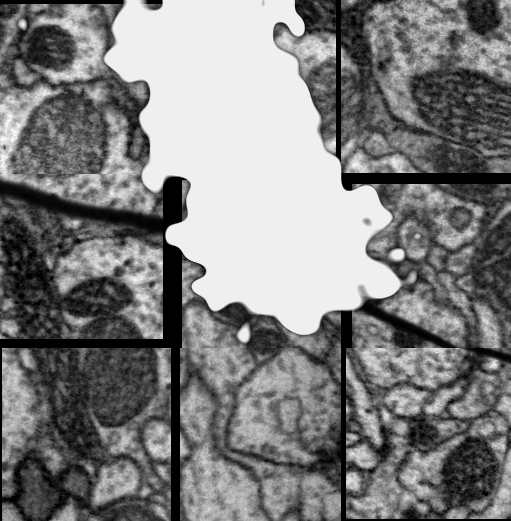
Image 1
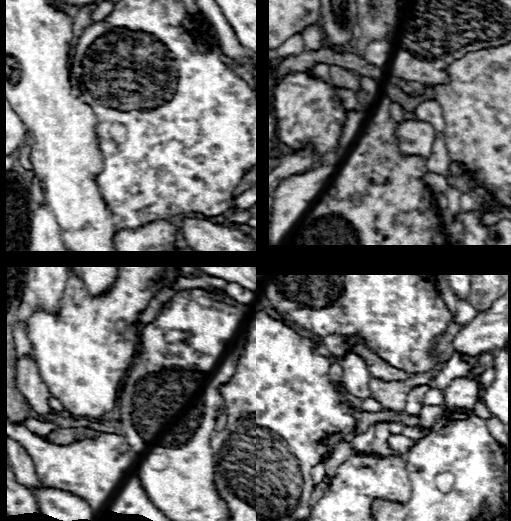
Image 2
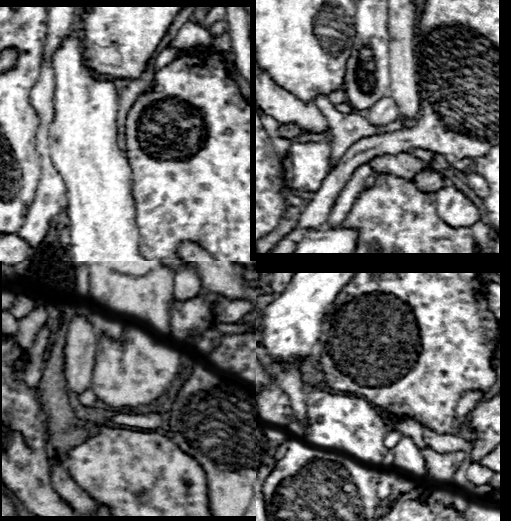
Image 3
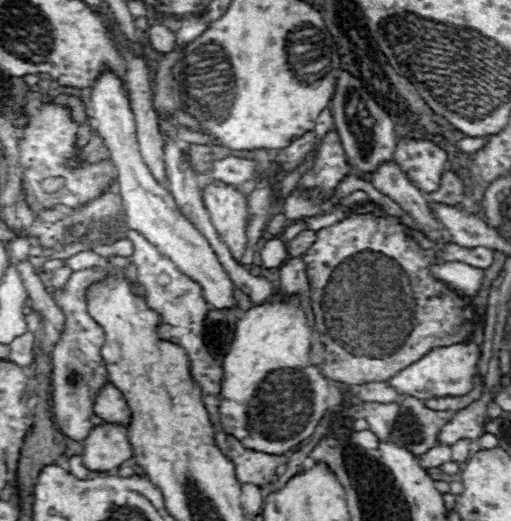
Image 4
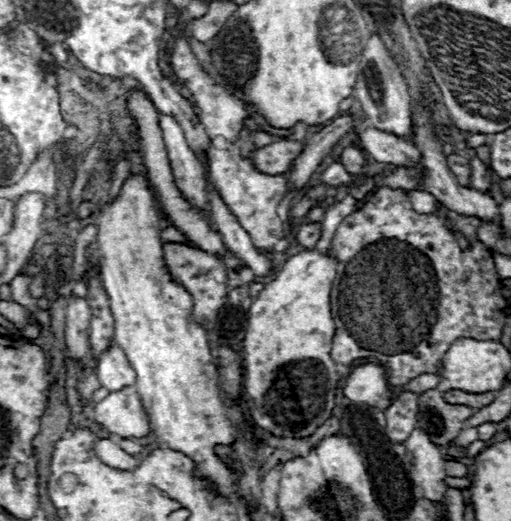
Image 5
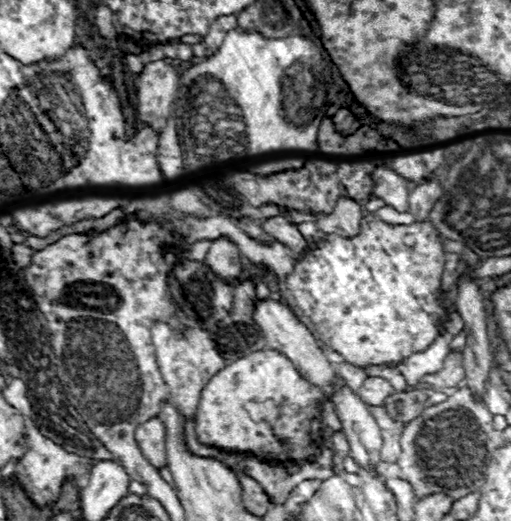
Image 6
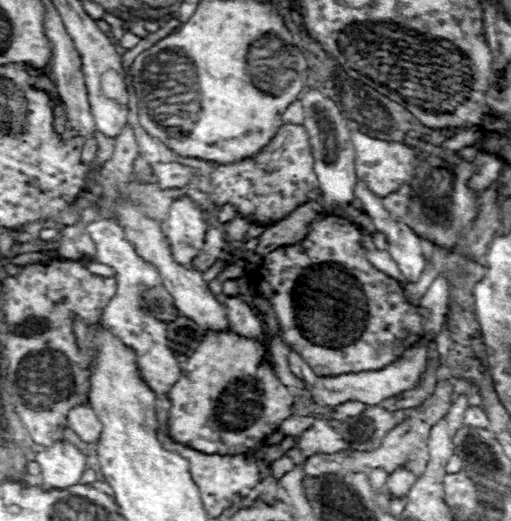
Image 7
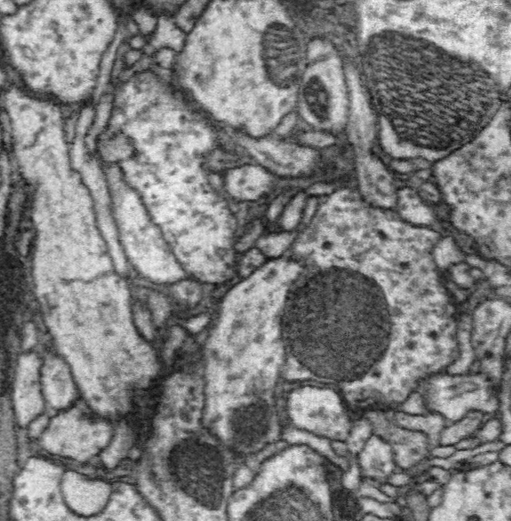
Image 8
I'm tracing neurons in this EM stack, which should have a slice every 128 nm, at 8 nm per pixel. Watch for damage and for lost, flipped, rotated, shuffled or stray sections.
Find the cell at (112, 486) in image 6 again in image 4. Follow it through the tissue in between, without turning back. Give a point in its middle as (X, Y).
(107, 446)

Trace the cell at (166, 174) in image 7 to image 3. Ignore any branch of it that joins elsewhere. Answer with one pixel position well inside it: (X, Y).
(312, 162)

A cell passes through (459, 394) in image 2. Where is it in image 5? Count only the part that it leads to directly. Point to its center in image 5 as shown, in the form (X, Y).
(508, 399)

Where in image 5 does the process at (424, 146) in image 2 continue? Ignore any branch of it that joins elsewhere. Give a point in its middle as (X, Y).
(460, 166)

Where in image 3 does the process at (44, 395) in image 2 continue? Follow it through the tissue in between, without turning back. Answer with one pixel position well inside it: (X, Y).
(81, 345)

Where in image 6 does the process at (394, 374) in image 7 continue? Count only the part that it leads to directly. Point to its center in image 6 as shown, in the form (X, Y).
(374, 391)

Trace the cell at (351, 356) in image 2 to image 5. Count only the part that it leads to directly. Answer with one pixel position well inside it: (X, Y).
(427, 471)

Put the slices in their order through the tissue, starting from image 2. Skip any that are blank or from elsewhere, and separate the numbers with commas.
2, 3, 8, 5, 4, 7, 1, 6

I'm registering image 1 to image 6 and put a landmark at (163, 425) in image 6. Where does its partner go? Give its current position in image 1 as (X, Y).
(187, 437)

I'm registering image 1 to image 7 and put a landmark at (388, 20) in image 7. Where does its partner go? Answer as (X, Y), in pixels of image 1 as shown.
(461, 62)

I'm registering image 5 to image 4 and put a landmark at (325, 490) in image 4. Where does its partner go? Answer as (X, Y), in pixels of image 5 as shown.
(341, 479)

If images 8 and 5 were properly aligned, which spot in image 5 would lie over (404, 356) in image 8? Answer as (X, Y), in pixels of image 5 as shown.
(451, 331)

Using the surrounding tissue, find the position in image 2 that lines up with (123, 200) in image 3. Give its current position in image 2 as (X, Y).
(85, 133)

